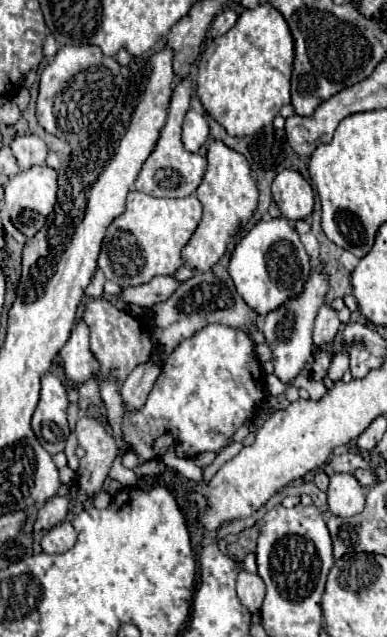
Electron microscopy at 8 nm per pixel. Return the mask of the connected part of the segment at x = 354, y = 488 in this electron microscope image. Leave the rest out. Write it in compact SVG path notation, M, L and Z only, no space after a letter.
M349 473L333 475L327 489L327 503L333 515L357 515L365 507L365 487L359 485L359 481Z

